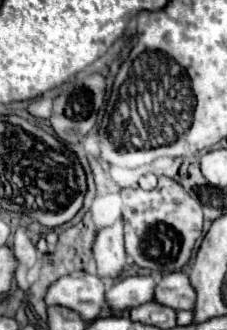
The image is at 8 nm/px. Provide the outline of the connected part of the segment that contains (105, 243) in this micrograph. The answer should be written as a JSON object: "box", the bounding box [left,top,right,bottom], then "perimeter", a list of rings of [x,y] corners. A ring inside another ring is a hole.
{"box":[94,218,126,276],"perimeter":[[[122,218],[116,220],[112,226],[102,228],[94,242],[94,260],[98,266],[98,276],[120,276],[124,264],[126,264],[126,252],[124,252],[124,222]]]}

